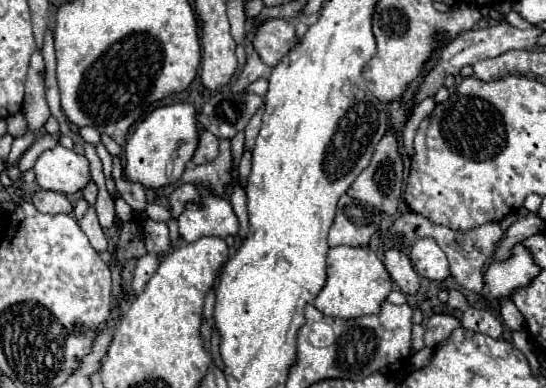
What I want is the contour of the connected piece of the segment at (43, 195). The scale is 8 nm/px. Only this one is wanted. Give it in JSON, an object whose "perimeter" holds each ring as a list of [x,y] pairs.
{"perimeter":[[[37,190],[31,198],[35,208],[43,214],[69,214],[73,212],[73,204],[67,200],[65,194],[51,192],[51,190]]]}

